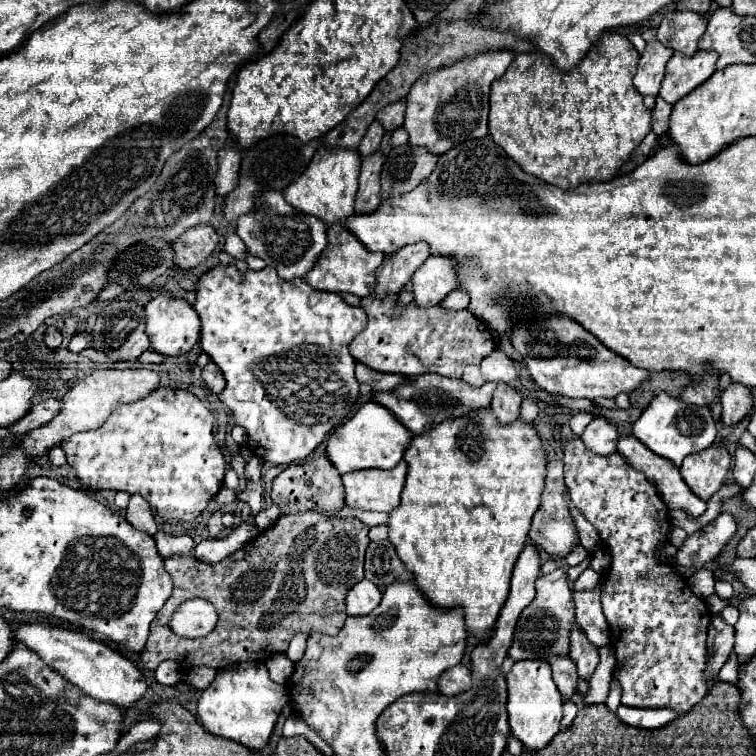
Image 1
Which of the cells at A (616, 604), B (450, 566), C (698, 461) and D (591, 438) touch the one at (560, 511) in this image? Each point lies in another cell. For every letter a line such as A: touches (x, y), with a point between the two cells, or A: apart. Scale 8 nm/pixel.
A: touches (563, 473)
B: touches (539, 503)
C: apart
D: apart

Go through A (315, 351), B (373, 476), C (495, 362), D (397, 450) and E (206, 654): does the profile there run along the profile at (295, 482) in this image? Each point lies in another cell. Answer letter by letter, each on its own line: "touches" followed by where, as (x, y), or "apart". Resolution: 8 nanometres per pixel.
A: touches (300, 461)
B: touches (343, 489)
C: apart
D: touches (333, 465)
E: touches (306, 510)

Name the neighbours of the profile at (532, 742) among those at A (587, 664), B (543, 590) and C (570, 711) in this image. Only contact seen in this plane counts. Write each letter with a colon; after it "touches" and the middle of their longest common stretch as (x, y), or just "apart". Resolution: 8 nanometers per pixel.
A: apart
B: touches (531, 659)
C: touches (562, 715)

